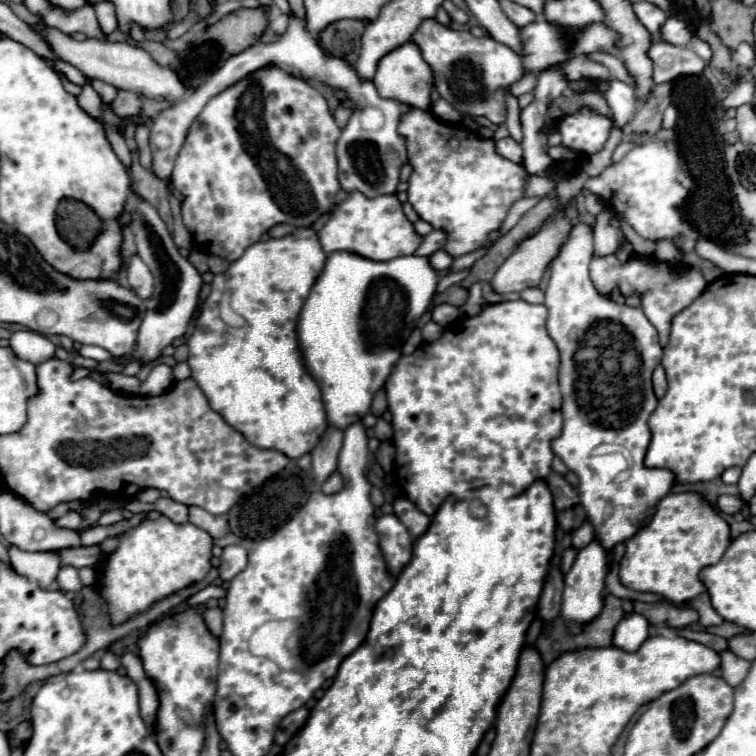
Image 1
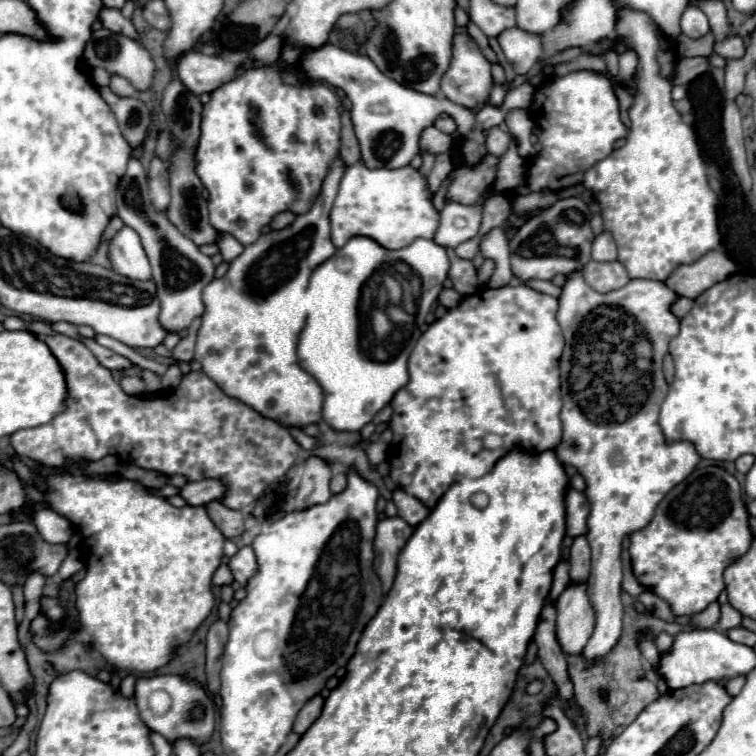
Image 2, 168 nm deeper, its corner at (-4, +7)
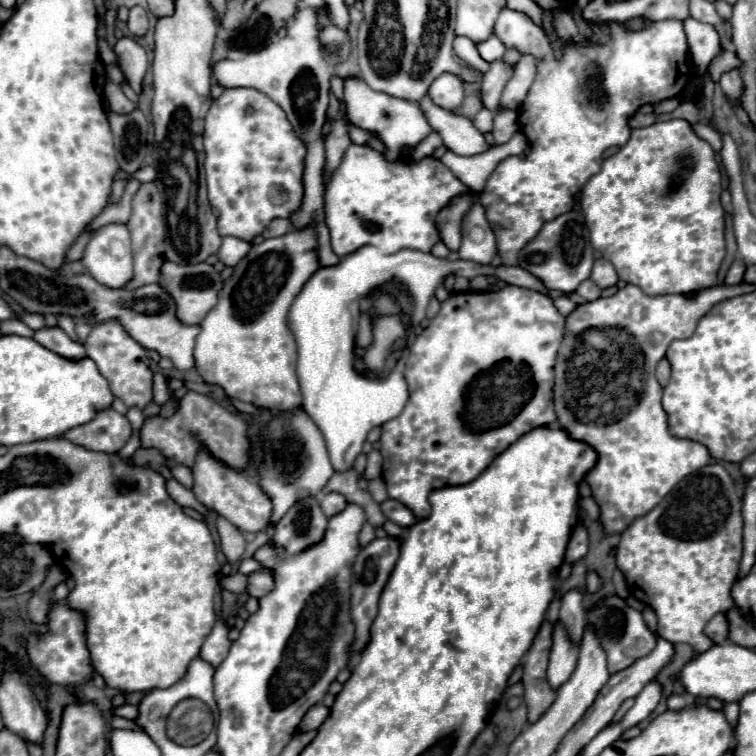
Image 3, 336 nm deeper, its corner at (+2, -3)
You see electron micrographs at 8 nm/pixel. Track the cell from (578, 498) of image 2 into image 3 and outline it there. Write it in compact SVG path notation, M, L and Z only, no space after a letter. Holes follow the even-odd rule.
M578 523L576 529L572 531L572 537L570 537L570 543L566 549L566 561L576 563L586 555L586 551L588 551L588 533L586 533L586 527L582 523Z

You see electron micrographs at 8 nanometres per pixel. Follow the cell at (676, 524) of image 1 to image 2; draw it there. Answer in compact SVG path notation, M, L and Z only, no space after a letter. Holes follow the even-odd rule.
M706 467L706 469L696 469L684 483L676 485L662 499L650 525L630 535L628 551L632 557L632 571L636 579L644 587L666 599L676 615L692 615L718 599L718 593L724 589L722 571L736 557L744 555L750 543L752 543L752 533L748 527L746 503L740 495L738 481L720 467Z

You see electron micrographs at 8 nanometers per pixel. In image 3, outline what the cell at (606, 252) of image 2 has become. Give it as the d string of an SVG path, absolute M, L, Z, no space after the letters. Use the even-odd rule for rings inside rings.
M596 259L596 267L592 267L592 281L600 289L614 287L618 283L618 275L616 275L612 263L608 263L606 259Z

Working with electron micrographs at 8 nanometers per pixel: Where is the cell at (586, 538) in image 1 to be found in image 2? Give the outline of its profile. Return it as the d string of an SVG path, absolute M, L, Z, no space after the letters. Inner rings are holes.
M584 535L576 537L570 547L570 579L574 583L582 583L590 575L590 545Z

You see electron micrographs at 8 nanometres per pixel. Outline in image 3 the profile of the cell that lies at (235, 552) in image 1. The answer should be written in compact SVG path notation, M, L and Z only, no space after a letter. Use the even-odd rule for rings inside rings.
M252 573L248 575L248 593L252 597L264 597L266 593L270 593L274 589L274 579L272 575L266 575L266 573Z

